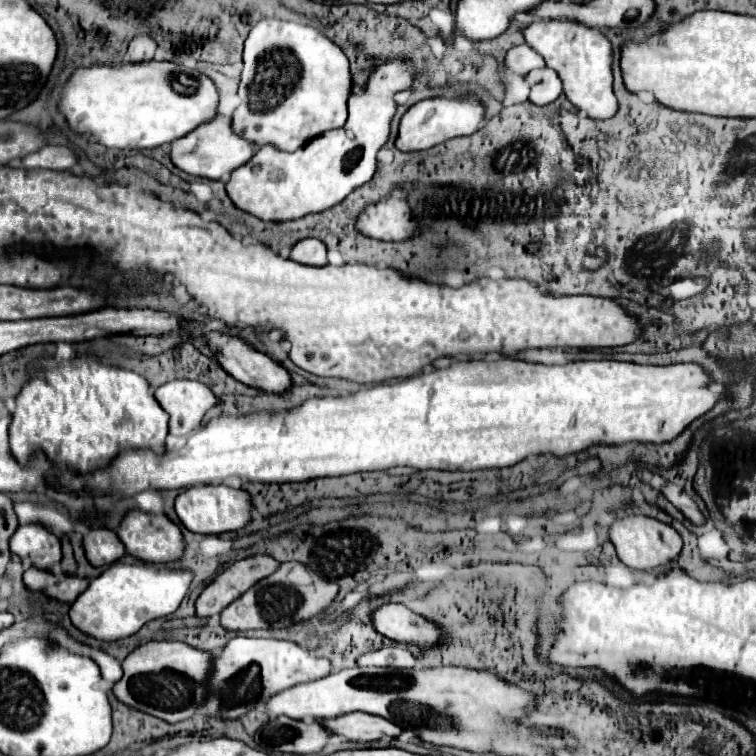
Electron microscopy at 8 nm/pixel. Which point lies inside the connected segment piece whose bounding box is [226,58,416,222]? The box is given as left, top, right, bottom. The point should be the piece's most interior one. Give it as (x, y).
(276, 185)

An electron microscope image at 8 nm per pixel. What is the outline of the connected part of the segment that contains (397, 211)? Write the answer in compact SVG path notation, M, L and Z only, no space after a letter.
M406 190L392 192L382 202L366 206L358 224L358 232L378 240L404 240L414 232L410 208L406 204Z

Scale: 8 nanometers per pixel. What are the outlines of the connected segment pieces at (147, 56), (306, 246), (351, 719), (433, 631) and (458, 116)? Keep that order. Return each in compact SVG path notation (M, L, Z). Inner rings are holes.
M138 34L138 36L130 42L126 60L152 60L156 46L158 46L158 44L154 42L154 38L150 38L148 34Z
M300 240L290 252L290 260L306 262L308 266L326 266L326 246L320 240Z
M354 712L354 714L344 714L332 720L324 720L326 728L330 732L346 736L348 740L354 742L370 742L370 740L380 740L384 736L400 736L402 728L396 726L394 722L382 718L382 716L372 716L366 712Z
M404 604L378 606L372 612L372 626L376 632L394 642L416 642L418 646L434 644L434 640L440 640L442 636L430 620L412 612Z
M444 96L442 98L428 98L428 100L422 100L422 102L414 104L402 116L396 146L402 152L426 150L426 148L432 148L434 144L440 144L440 142L448 140L448 138L474 134L484 124L484 118L486 118L486 108L484 108L484 104L480 102L478 96L468 96L468 98L444 98Z

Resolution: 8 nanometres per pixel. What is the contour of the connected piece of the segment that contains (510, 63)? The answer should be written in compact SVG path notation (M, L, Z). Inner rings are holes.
M522 44L522 46L514 46L508 54L506 54L506 66L520 74L526 76L528 72L536 70L536 68L544 68L544 60L538 52L534 52L530 46Z

